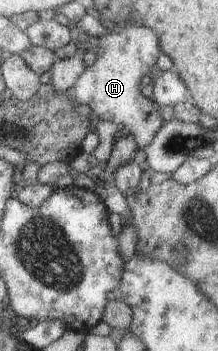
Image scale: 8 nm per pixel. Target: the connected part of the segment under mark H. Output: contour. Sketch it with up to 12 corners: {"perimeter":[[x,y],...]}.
{"perimeter":[[134,20],[100,38],[104,52],[73,97],[145,150],[162,106],[141,78],[163,50]]}

